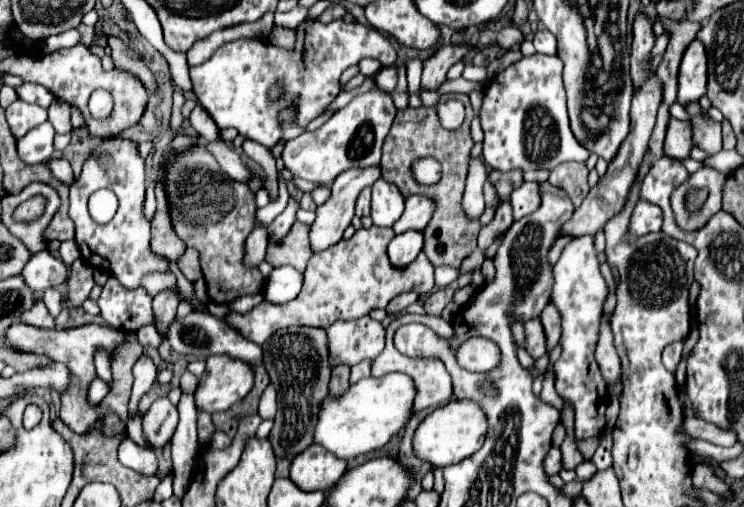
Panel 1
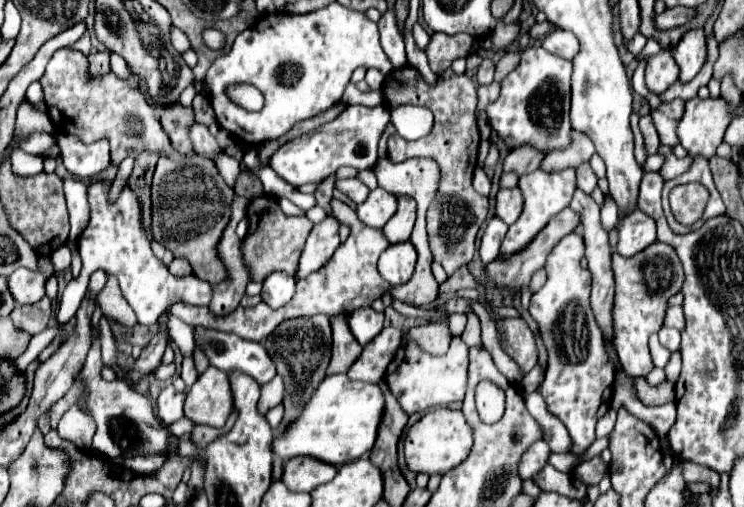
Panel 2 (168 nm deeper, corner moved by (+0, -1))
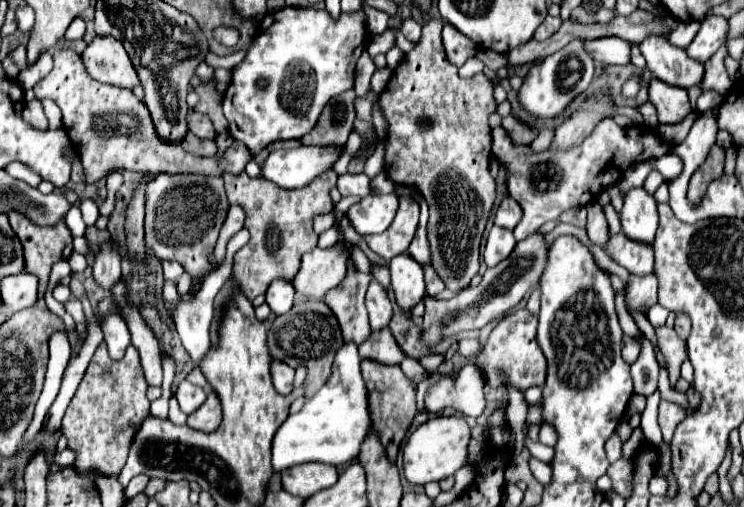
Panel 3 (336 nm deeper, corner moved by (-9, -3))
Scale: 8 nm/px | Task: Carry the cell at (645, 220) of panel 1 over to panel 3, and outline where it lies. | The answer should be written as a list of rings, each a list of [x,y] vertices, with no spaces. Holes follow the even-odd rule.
[[[611,236],[605,248],[607,256],[627,268],[635,276],[647,276],[653,272],[653,248],[647,244],[635,244],[627,236]]]

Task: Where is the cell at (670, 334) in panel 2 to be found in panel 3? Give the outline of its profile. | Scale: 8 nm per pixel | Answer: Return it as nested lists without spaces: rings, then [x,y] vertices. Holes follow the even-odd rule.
[[[675,312],[675,332],[679,334],[679,338],[687,338],[691,330],[691,320],[685,312]]]

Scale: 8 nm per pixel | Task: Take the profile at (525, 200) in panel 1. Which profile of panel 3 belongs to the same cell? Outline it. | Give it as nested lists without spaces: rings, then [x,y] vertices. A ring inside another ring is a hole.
[[[505,196],[503,202],[499,204],[497,212],[495,212],[495,226],[513,230],[519,220],[521,220],[521,208],[519,208],[519,204],[511,196]]]

